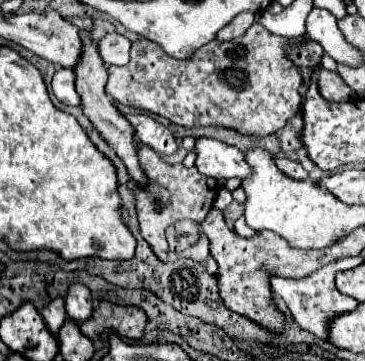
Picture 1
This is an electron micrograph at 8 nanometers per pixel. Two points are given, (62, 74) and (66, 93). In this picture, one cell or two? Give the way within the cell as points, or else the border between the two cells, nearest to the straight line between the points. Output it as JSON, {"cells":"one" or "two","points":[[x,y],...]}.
{"cells":"one","points":[[57,85]]}

